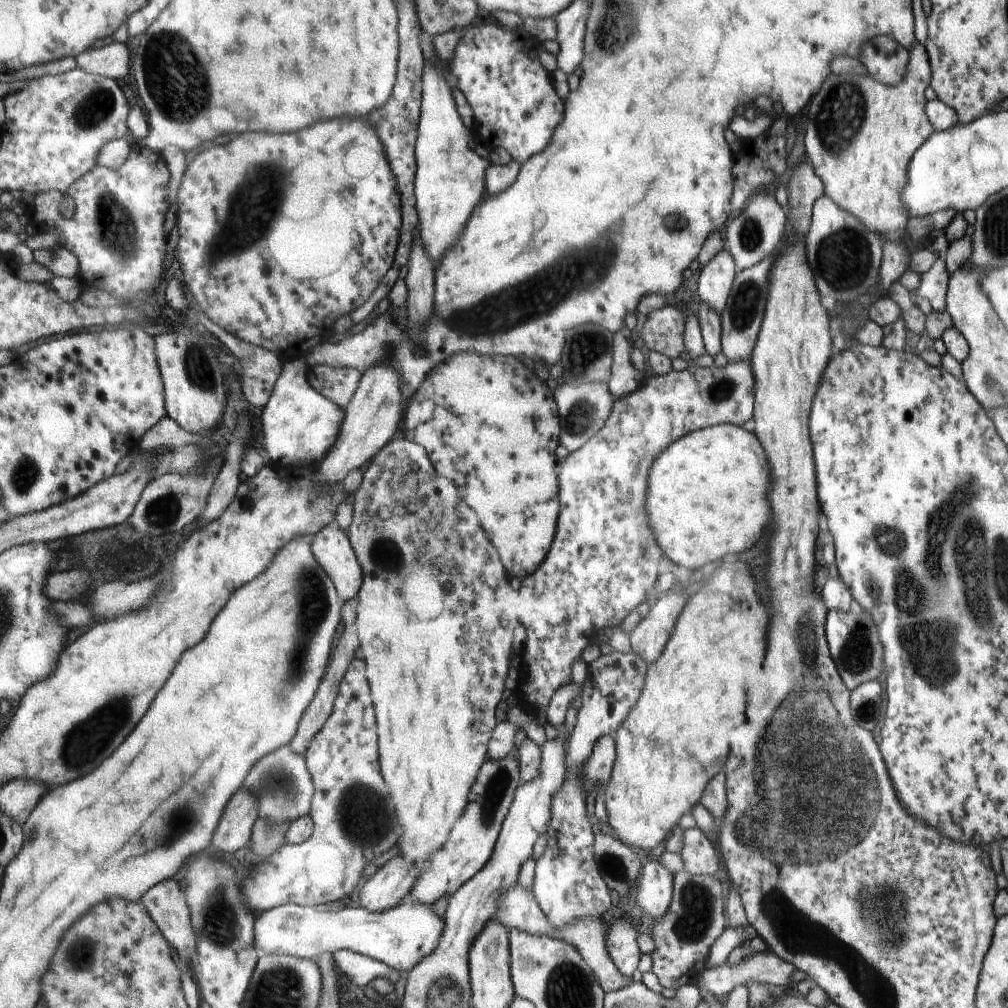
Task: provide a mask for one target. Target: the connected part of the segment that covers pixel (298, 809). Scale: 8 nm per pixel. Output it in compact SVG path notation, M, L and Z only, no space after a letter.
M287 745L261 759L252 768L244 786L253 793L259 803L259 817L265 817L269 821L292 822L310 814L314 797L312 778L304 756L295 754Z

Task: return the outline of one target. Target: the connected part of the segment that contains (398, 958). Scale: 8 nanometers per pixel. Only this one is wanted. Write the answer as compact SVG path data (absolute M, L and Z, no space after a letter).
M412 895L396 907L376 913L363 907L338 907L333 912L289 903L266 910L257 918L256 948L262 948L265 953L312 960L345 949L382 962L398 972L410 971L436 950L445 930L443 918L435 913L432 905L420 903Z

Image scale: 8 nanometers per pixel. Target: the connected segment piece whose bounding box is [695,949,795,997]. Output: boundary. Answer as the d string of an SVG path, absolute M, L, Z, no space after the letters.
M767 949L750 955L736 965L726 960L718 967L707 968L695 984L700 990L703 989L714 997L721 997L730 995L736 986L748 985L753 981L784 986L792 981L794 970L792 964Z

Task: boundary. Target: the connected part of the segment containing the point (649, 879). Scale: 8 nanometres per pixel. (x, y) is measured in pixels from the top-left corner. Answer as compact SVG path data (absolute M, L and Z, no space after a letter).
M651 860L641 871L636 888L636 902L643 914L654 919L664 917L673 900L673 875L659 860Z

